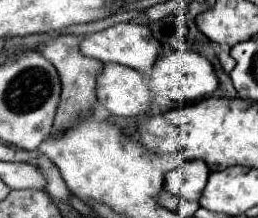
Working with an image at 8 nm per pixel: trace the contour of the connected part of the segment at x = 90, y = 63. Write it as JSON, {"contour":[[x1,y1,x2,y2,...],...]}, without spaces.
{"contour":[[59,35,59,39,55,39,55,43,47,43,47,47,43,47,43,57,49,59,53,63,53,67,59,73,61,79,61,101,57,107,57,115,55,115,55,125,53,125,53,133,73,125,81,115,87,115,95,109,95,85,97,85,97,75,103,67,103,63,99,63,97,59,85,57,79,51,79,43,81,43,83,35]]}

